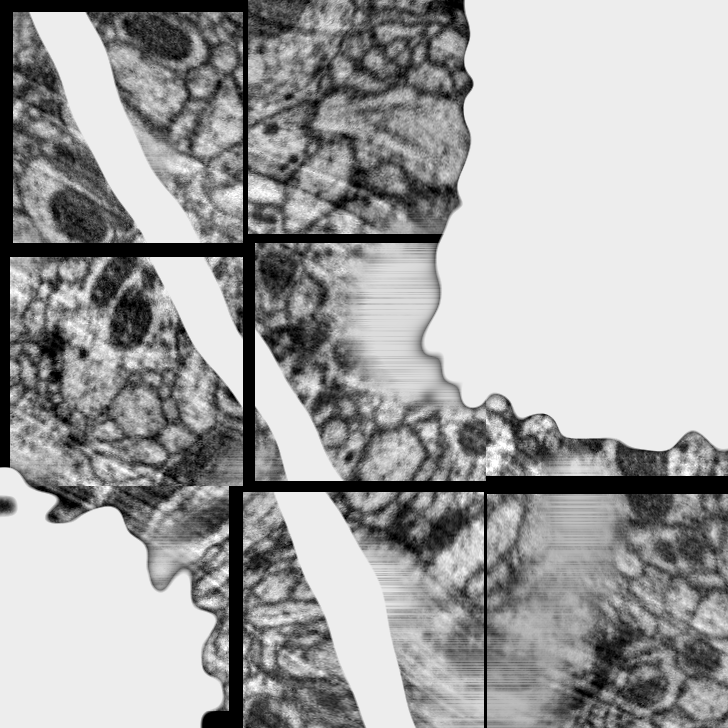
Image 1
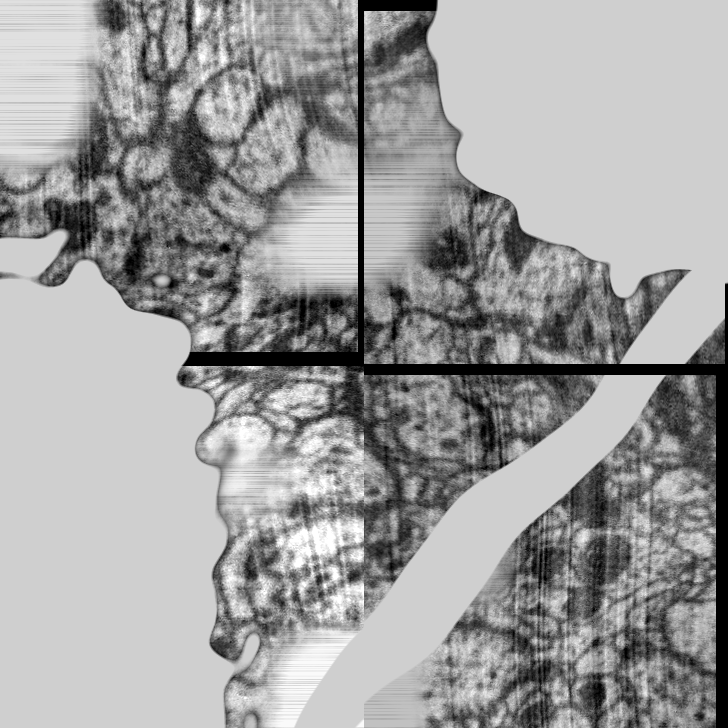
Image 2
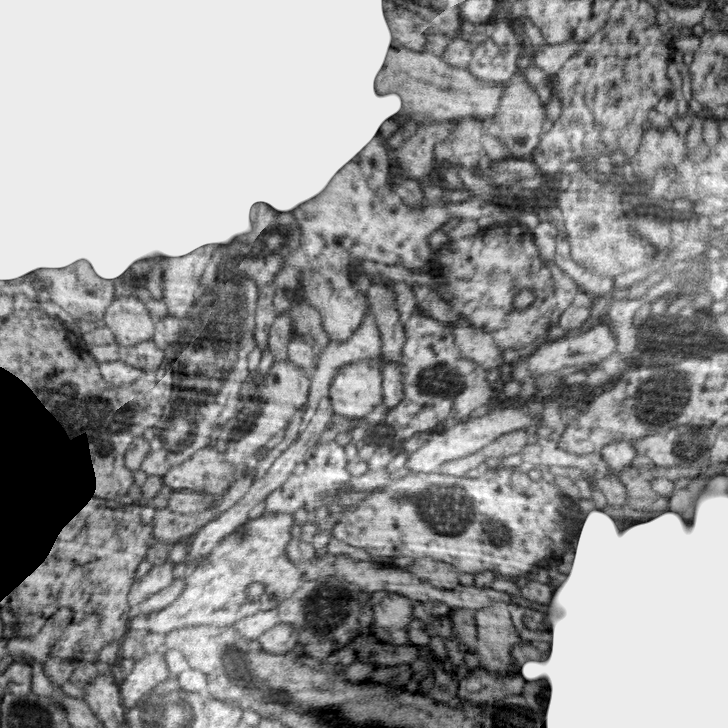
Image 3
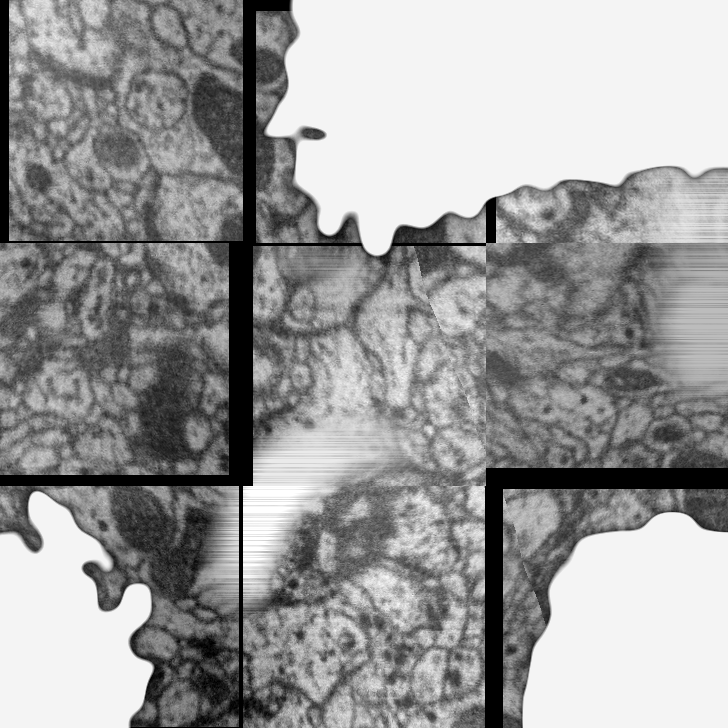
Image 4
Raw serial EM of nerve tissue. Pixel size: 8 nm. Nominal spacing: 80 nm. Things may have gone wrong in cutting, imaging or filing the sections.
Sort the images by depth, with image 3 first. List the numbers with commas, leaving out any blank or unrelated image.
3, 1, 2, 4

